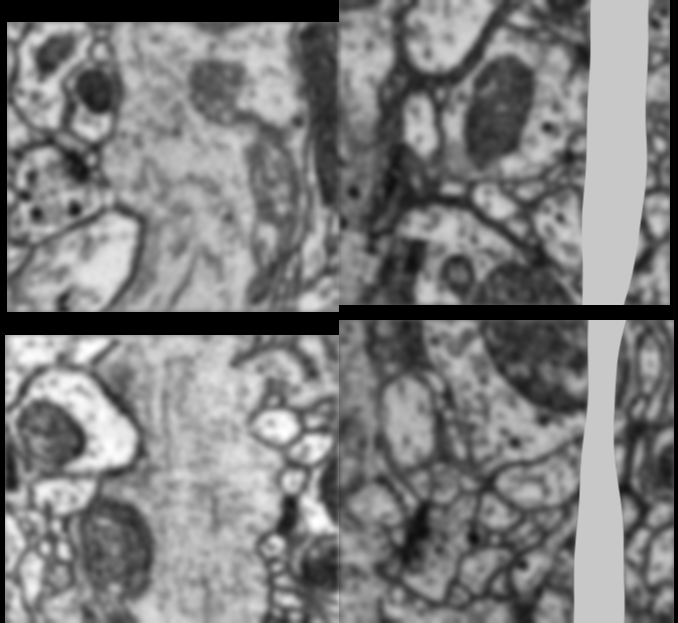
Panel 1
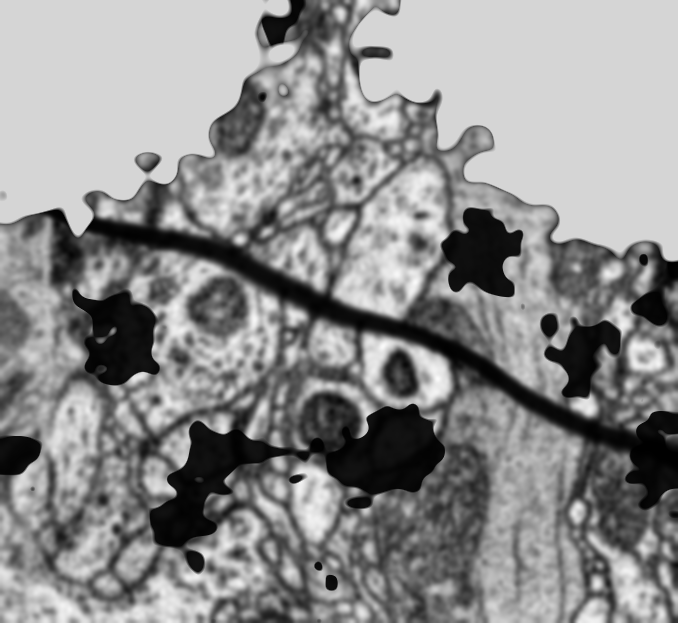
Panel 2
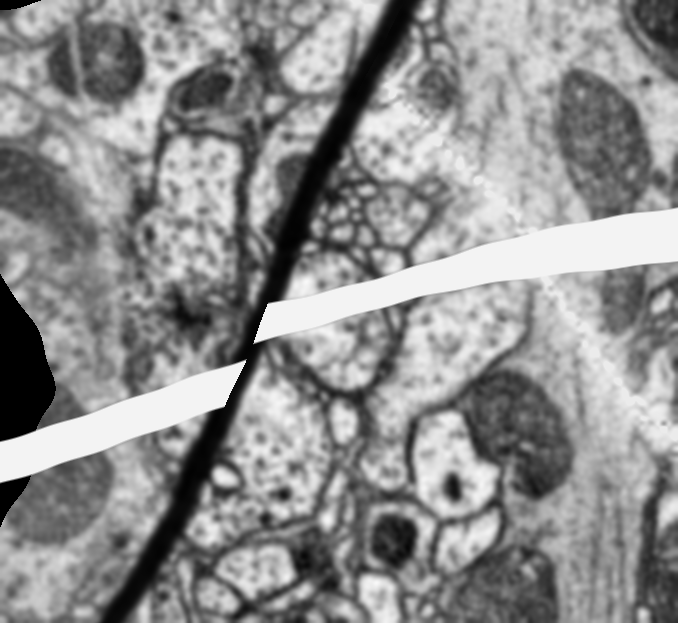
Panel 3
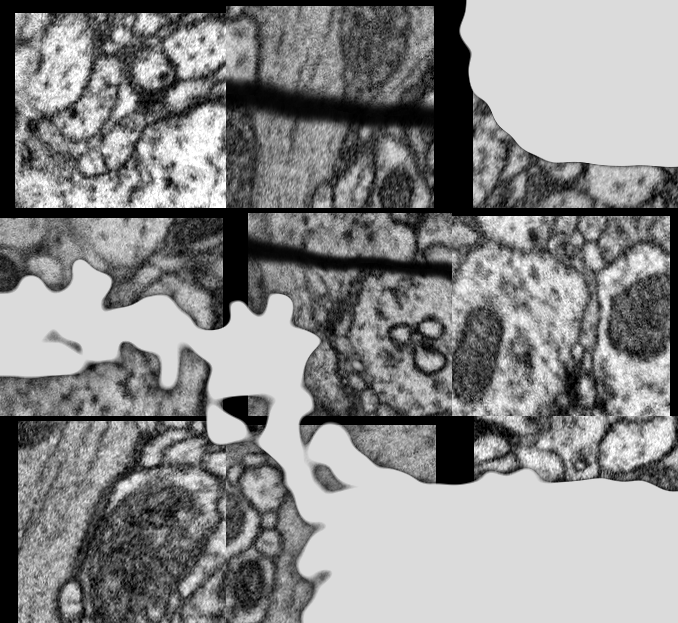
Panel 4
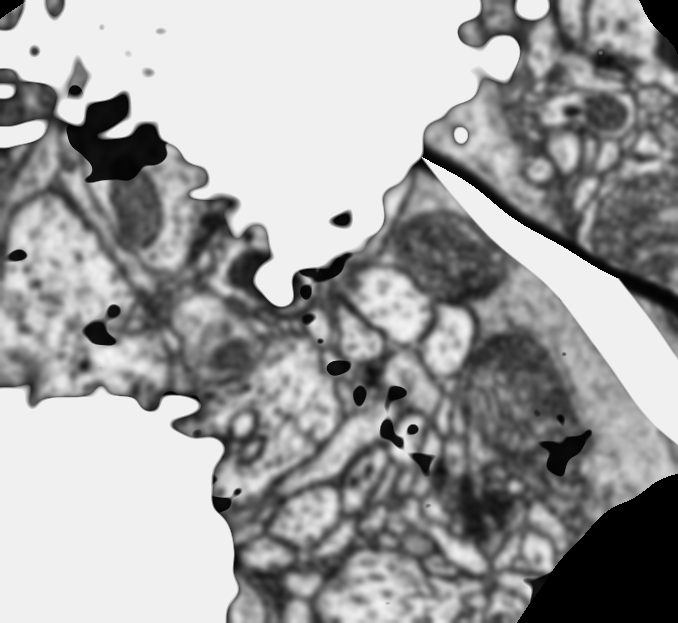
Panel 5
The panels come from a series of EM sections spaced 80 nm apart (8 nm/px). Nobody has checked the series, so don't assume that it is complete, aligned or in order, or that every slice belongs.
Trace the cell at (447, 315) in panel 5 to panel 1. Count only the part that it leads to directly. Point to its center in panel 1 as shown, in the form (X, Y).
(57, 495)

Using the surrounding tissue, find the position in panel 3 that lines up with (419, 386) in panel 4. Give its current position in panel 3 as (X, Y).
(219, 513)

